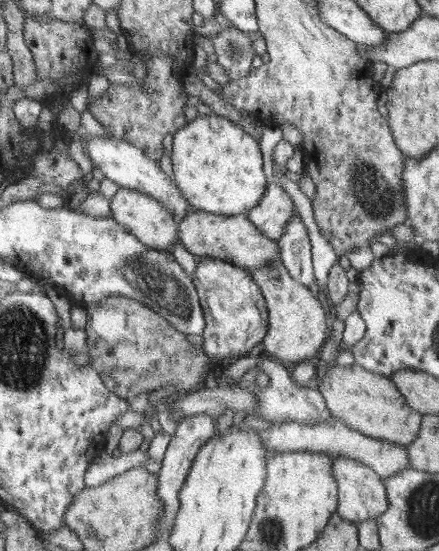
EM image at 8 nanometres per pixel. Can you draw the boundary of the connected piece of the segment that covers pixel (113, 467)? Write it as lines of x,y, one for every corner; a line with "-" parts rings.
140,449
128,454
122,454
120,457
112,457
108,453
99,455
97,461
90,465
86,473
86,486
99,487
105,485
110,479
126,473
134,467
144,467
150,460
150,453
142,453

